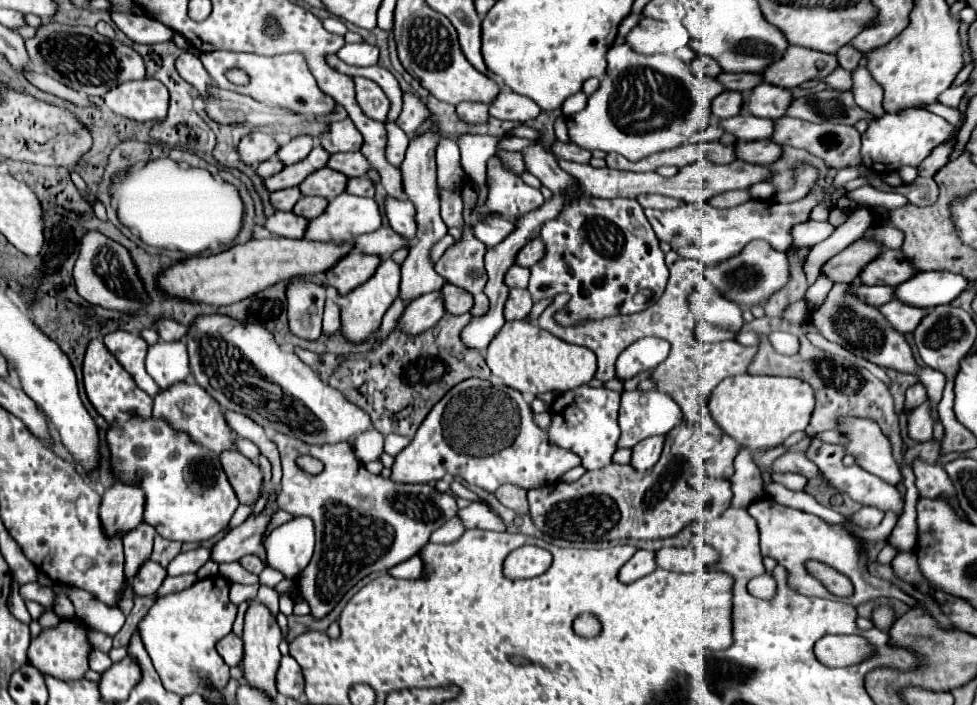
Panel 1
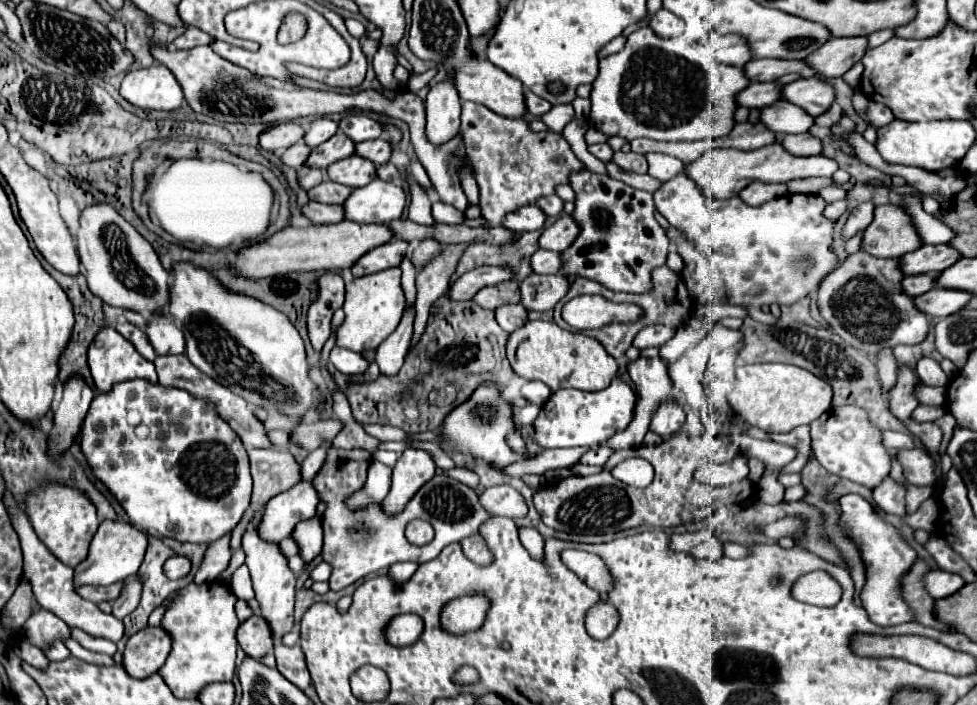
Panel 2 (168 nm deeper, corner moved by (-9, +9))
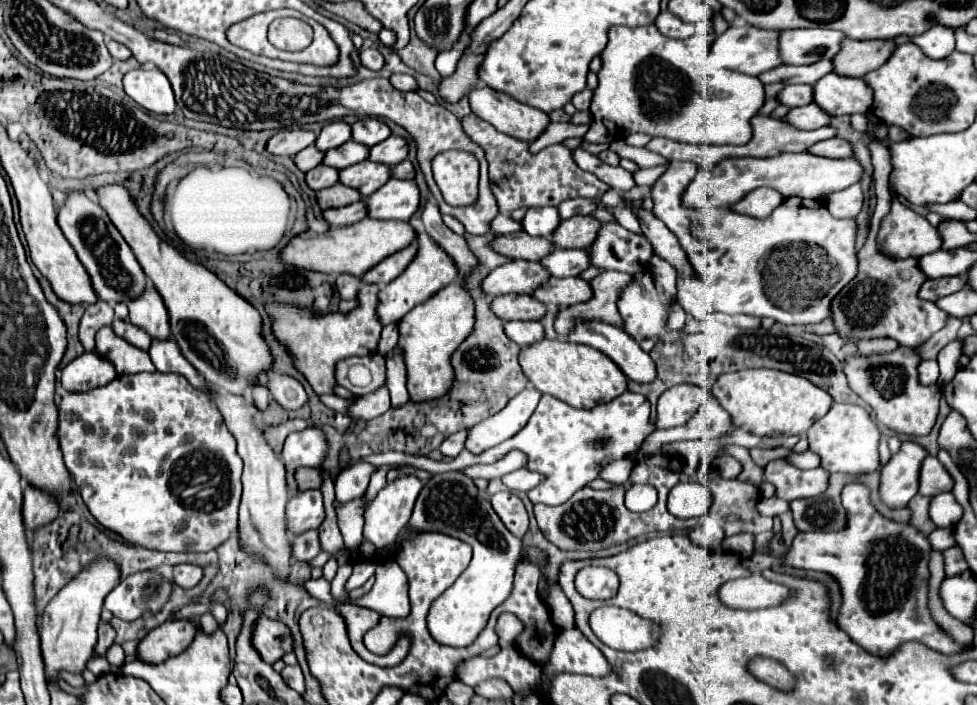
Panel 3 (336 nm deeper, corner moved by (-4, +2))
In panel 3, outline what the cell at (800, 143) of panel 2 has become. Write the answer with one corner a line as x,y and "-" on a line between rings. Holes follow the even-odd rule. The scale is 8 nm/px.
830,138
826,142
818,142
818,146
810,148
810,154
826,156
826,158
850,158
852,156
852,146
850,142
842,138

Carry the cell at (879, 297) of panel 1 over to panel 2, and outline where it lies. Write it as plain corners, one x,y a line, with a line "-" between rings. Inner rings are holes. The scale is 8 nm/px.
913,275
913,277
903,277
901,281
901,287
909,297
929,291
933,285
935,285
935,279
931,275

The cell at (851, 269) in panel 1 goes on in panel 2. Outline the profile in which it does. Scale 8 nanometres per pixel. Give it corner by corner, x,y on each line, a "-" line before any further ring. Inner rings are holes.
877,205
873,223
863,233
861,251
881,257
897,259
921,247
911,219
899,205

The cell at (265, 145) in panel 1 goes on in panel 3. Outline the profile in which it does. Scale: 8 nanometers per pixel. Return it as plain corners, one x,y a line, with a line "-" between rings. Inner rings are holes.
282,130
268,140
268,152
274,156
296,156
300,150
312,146
316,140
314,132
308,130

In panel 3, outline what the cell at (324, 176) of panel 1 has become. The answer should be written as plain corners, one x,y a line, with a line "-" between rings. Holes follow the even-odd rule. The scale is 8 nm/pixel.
364,160
350,168
340,170
340,182
350,188
356,188
362,194
362,198
368,198
370,194
374,194
390,178
392,178
392,168
372,160

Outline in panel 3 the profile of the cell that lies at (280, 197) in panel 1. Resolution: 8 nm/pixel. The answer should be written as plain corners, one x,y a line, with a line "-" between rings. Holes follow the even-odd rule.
320,164
320,166
306,172
306,182
312,190
322,190
322,188
332,186
332,184
338,182
338,170
332,168
332,166

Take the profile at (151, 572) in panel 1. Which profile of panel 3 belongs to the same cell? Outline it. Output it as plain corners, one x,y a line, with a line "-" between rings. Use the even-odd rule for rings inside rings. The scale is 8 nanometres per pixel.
178,564
174,566
174,582
182,588
194,588
204,576
204,570
194,564

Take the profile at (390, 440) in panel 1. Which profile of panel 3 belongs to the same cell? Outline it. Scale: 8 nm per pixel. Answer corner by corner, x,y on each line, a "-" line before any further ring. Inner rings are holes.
468,430
450,435
440,446
440,451
444,456
455,458
464,450
464,442
468,436

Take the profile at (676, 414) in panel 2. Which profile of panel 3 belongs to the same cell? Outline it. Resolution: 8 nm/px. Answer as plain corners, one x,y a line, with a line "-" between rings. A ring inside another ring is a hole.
678,384
666,390
658,400
658,420
656,428
682,426
698,412
706,402
708,394
704,388
694,384

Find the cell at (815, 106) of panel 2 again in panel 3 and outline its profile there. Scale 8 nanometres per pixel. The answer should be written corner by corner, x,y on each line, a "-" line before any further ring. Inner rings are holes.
832,72
814,86
814,102
824,106
830,116
866,114
872,106
872,88
864,78
846,78

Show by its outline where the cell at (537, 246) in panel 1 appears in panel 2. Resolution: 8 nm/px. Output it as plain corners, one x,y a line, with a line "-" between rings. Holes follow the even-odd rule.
563,215
557,223
553,223
543,231
543,235
539,237
539,247
561,253
573,243
577,233
579,233
579,227
575,227
575,221
569,215

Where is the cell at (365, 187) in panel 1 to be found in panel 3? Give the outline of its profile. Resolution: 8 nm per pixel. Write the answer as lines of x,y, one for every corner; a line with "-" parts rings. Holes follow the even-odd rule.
404,160
400,162
398,166
394,166
394,176
396,178
414,178
414,164
410,160

